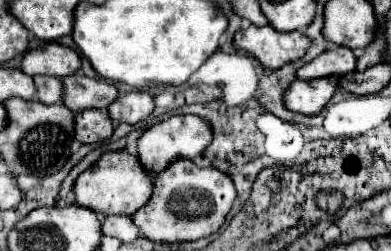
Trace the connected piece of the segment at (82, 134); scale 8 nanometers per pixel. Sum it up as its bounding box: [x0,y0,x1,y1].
[75,110,113,144]

